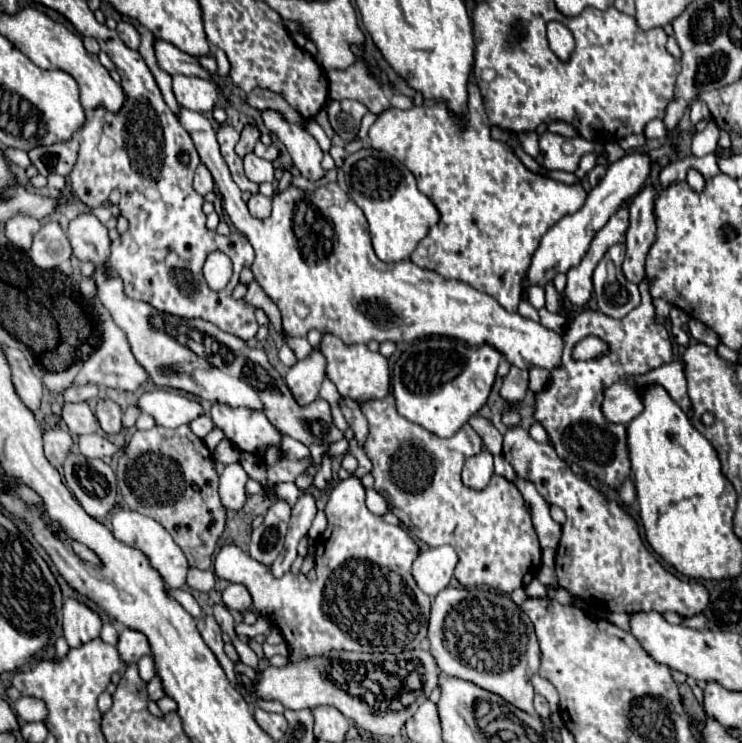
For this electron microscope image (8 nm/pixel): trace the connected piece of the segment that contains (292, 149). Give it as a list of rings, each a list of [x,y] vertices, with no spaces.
[[[273,110],[263,112],[263,122],[285,144],[295,168],[303,178],[321,180],[325,176],[325,170],[321,166],[323,152],[311,134],[307,134],[299,126],[285,122],[279,114],[273,114]]]

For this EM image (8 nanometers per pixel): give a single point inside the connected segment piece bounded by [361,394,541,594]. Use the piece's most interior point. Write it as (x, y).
(494, 539)

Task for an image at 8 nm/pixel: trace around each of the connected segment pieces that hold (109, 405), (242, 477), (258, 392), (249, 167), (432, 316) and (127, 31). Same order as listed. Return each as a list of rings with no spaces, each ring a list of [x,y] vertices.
[[[109,398],[99,400],[95,414],[97,414],[97,420],[99,420],[99,424],[101,424],[101,428],[105,432],[117,434],[121,430],[121,416],[123,416],[123,412],[121,412],[117,402],[113,402]]]
[[[239,462],[225,466],[221,480],[219,480],[219,496],[221,496],[221,504],[227,510],[239,512],[245,506],[247,494],[245,494],[245,482],[247,482],[247,472],[243,470],[243,466]]]
[[[79,214],[73,218],[69,222],[67,236],[73,246],[73,256],[77,260],[91,260],[95,264],[93,282],[99,302],[107,308],[115,324],[127,334],[133,356],[149,372],[157,386],[173,386],[203,400],[229,404],[231,408],[245,406],[249,410],[261,410],[277,430],[307,446],[329,446],[343,438],[343,432],[333,424],[329,402],[317,398],[305,406],[297,404],[285,380],[269,364],[263,350],[251,348],[241,338],[221,332],[211,322],[175,318],[145,302],[135,302],[129,298],[123,292],[123,280],[109,276],[111,268],[107,266],[107,260],[111,254],[111,240],[107,228],[93,214]]]
[[[249,152],[245,158],[245,174],[249,180],[261,184],[261,182],[273,182],[273,174],[275,174],[275,166],[269,160],[259,158],[255,152]]]
[[[179,106],[179,122],[191,134],[201,162],[209,166],[233,226],[251,242],[255,250],[255,262],[251,266],[255,280],[281,310],[283,330],[289,336],[307,336],[307,332],[315,328],[321,334],[331,332],[349,344],[367,344],[369,340],[413,342],[423,336],[439,334],[463,340],[469,346],[489,344],[499,350],[509,364],[523,370],[535,366],[553,370],[561,366],[565,348],[561,334],[517,312],[509,314],[489,294],[457,280],[445,280],[437,272],[419,268],[411,260],[395,264],[377,260],[363,210],[353,204],[335,182],[313,192],[289,186],[285,192],[273,196],[273,212],[269,218],[253,218],[219,152],[211,122],[201,112],[191,112],[183,106]]]
[[[119,22],[117,24],[117,32],[119,32],[119,38],[125,42],[125,46],[127,48],[131,48],[131,50],[137,50],[139,48],[139,32],[133,28],[133,24],[129,24],[129,22]]]

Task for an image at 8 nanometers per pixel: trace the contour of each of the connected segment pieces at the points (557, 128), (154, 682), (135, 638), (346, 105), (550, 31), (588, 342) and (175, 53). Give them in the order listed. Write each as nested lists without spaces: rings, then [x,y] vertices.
[[[551,122],[549,130],[555,132],[555,134],[561,134],[565,138],[575,138],[577,136],[577,130],[573,130],[573,126],[569,126],[567,122]]]
[[[155,676],[148,684],[147,684],[147,692],[150,700],[157,702],[164,695],[164,691],[162,688],[161,681],[158,676]]]
[[[125,628],[119,636],[119,644],[117,644],[117,650],[121,654],[121,658],[127,662],[127,664],[133,664],[133,662],[139,662],[139,658],[143,654],[151,654],[151,646],[147,642],[147,636],[139,630],[131,630],[131,628]]]
[[[331,100],[327,106],[327,112],[329,112],[333,130],[345,142],[351,142],[357,138],[361,118],[363,118],[363,114],[367,114],[365,106],[361,106],[361,102],[353,102],[353,100]]]
[[[549,22],[547,26],[547,38],[549,38],[549,46],[555,52],[555,56],[561,62],[567,62],[575,50],[575,42],[573,42],[573,34],[559,22]]]
[[[587,336],[587,338],[583,338],[581,342],[577,342],[577,344],[573,346],[571,356],[573,356],[575,360],[593,360],[593,358],[601,358],[601,356],[607,354],[607,352],[609,352],[609,346],[607,346],[601,338],[597,338],[597,336]]]
[[[165,40],[155,42],[155,54],[157,54],[159,66],[165,72],[169,72],[171,76],[185,74],[185,76],[197,76],[197,78],[205,78],[205,80],[215,82],[215,78],[199,64],[199,60],[195,56],[181,52],[177,46],[173,46]]]

